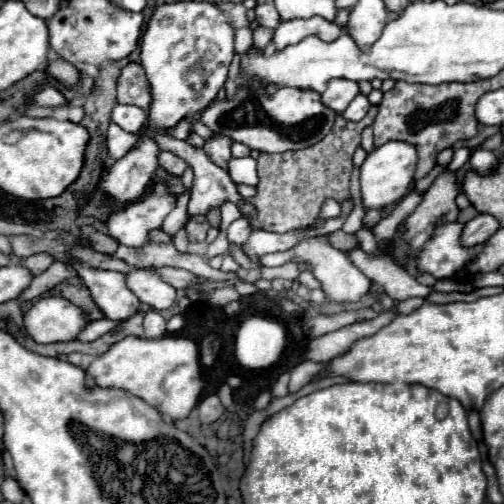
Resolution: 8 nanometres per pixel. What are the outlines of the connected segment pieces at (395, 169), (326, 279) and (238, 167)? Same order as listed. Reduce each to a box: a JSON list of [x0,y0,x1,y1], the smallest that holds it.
[[361,142,417,210],[261,234,369,302],[229,156,257,184]]

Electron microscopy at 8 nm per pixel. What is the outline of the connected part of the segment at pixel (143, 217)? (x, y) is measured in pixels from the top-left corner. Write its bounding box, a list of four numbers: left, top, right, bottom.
[105,182,177,246]

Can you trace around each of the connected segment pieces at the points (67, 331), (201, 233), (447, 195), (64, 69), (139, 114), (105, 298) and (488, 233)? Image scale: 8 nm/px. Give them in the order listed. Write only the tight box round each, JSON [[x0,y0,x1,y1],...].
[[25,298,89,344],[187,216,209,240],[403,172,459,258],[47,58,79,88],[111,104,145,132],[73,263,141,320],[461,214,501,246]]

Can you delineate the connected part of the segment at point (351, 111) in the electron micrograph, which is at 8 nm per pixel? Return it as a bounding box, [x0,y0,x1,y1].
[341,94,369,122]

